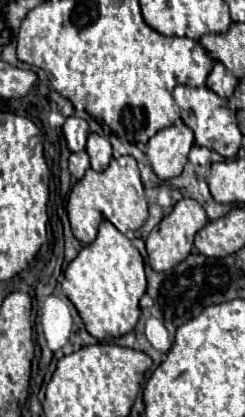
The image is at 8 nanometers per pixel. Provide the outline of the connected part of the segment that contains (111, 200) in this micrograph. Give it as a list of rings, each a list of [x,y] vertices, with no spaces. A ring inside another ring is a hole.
[[[121,156],[119,162],[111,160],[107,170],[103,172],[95,172],[89,168],[87,174],[71,190],[67,212],[73,236],[81,244],[91,244],[95,240],[97,226],[103,220],[109,220],[123,234],[139,230],[147,220],[147,198],[143,194],[143,184],[139,178],[139,168],[135,158]]]

